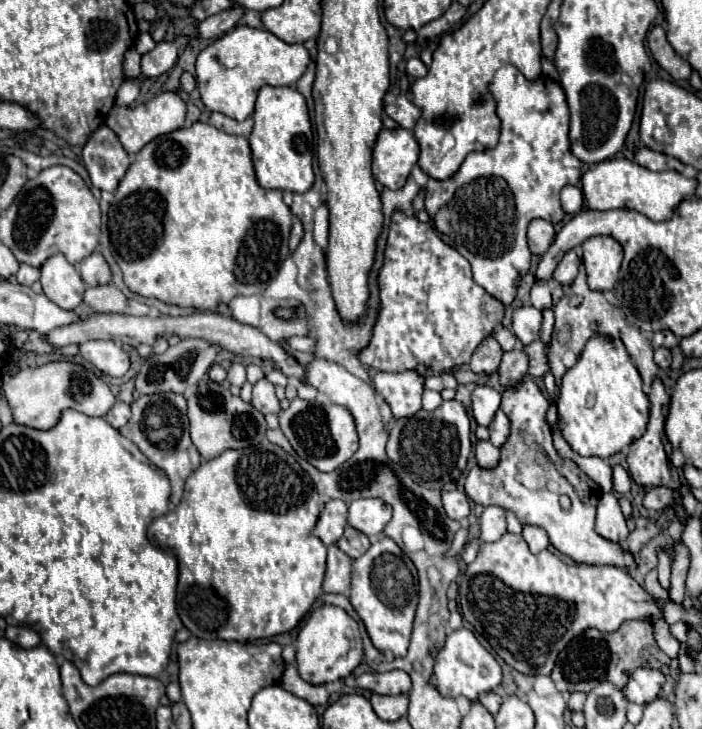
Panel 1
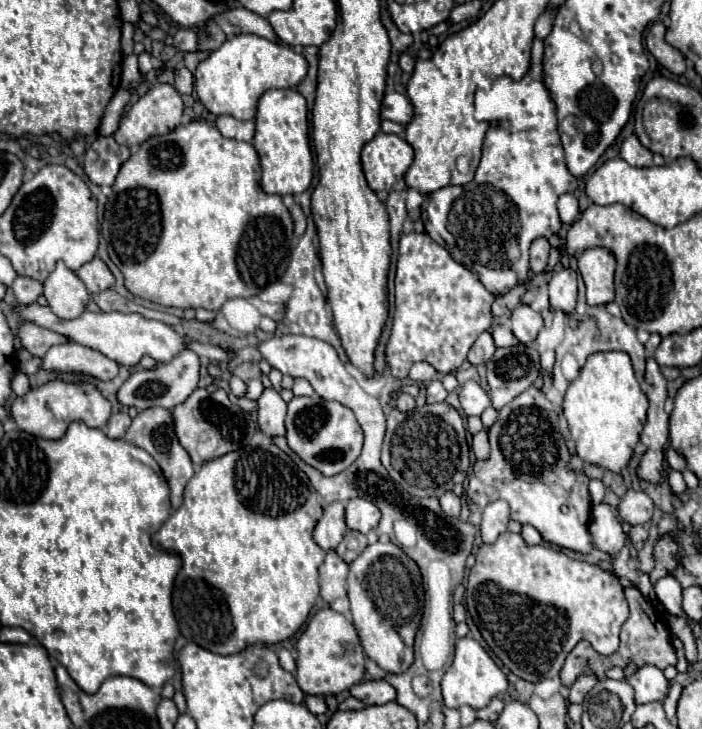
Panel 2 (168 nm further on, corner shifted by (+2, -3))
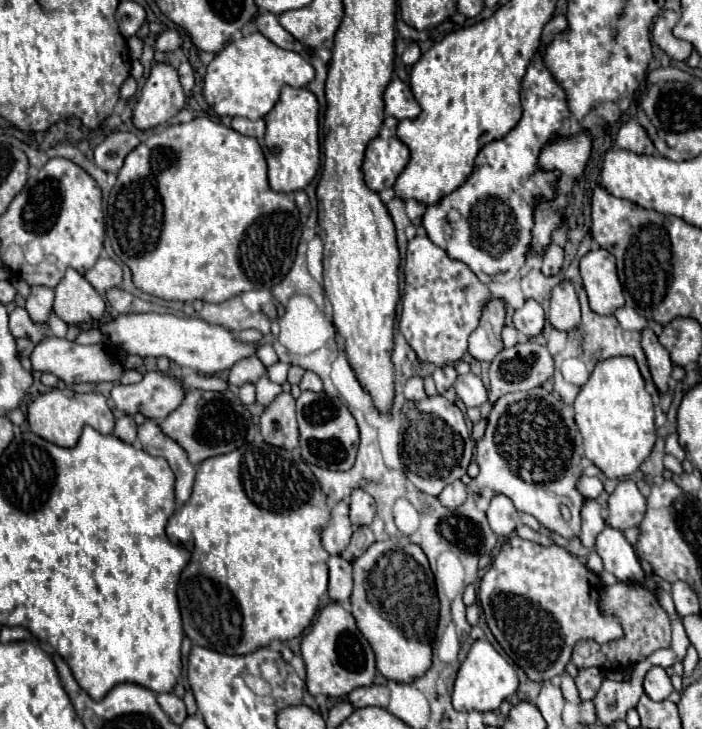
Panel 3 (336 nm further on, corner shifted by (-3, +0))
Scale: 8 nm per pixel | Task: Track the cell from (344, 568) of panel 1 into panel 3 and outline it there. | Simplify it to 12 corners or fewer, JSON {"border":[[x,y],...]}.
{"border":[[340,555],[328,559],[330,599],[352,593],[352,565]]}

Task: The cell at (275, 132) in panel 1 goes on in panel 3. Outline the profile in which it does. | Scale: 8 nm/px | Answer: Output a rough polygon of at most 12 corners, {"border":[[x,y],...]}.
{"border":[[286,85],[264,117],[274,191],[318,173],[318,101]]}

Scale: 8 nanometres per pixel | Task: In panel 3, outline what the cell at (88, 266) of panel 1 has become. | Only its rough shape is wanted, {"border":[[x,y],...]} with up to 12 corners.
{"border":[[100,257],[84,277],[100,295],[120,287],[122,267]]}

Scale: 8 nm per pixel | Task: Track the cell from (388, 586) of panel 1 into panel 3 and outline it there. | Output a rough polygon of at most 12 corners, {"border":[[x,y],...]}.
{"border":[[406,537],[354,561],[352,615],[396,683],[432,665],[440,601]]}

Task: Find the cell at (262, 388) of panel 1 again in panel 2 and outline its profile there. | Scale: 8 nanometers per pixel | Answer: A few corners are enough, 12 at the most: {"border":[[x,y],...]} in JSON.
{"border":[[273,388],[257,400],[261,432],[283,436],[287,404]]}

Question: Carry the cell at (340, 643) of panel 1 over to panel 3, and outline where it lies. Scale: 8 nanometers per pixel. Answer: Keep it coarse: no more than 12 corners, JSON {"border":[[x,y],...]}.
{"border":[[328,603],[302,639],[310,695],[374,681],[356,619]]}

